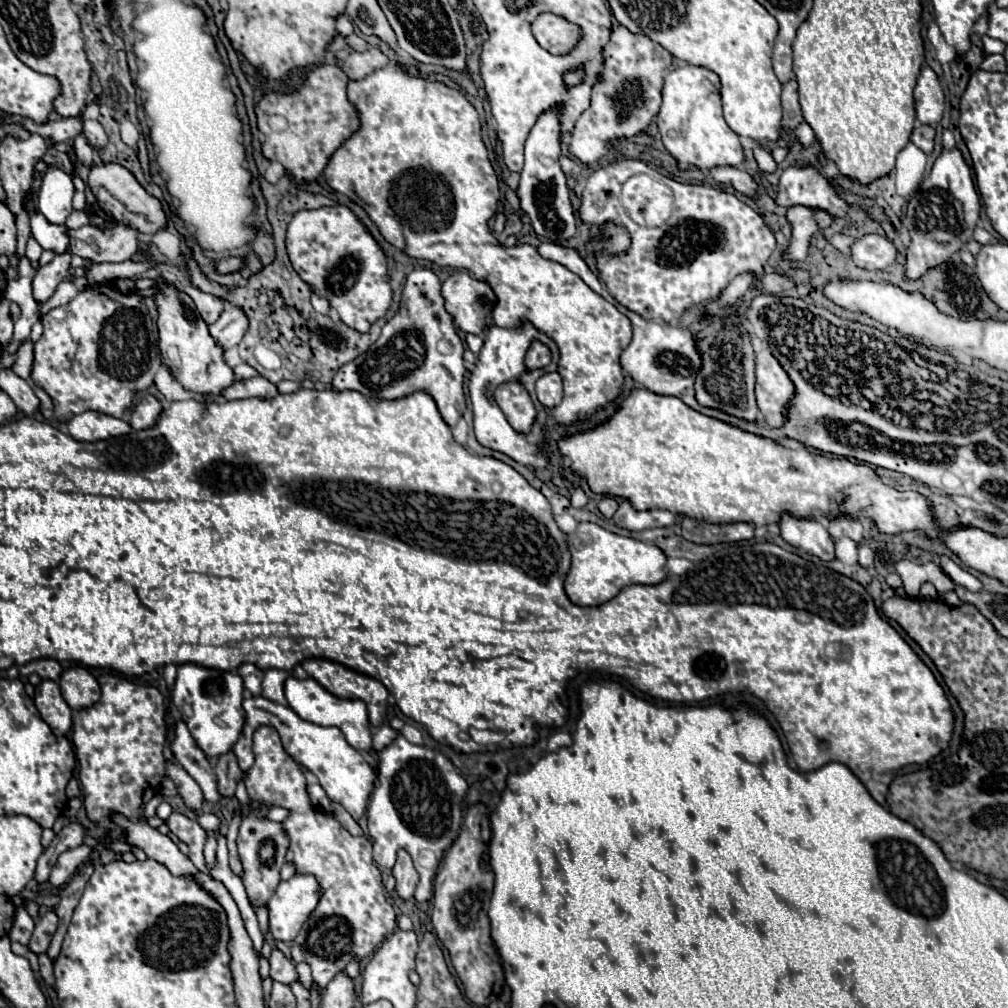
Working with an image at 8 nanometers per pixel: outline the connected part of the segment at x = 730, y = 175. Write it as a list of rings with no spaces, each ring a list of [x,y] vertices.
[[[713,168],[711,176],[719,184],[729,184],[733,190],[741,192],[747,198],[755,198],[759,194],[757,182],[745,170],[739,170],[739,168]]]

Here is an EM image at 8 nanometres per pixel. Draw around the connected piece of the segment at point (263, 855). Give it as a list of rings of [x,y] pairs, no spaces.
[[[249,812],[249,816],[243,818],[241,826],[239,826],[239,838],[237,838],[237,848],[239,848],[239,858],[243,864],[243,884],[249,896],[249,902],[253,908],[261,908],[267,906],[269,898],[273,896],[273,892],[277,890],[281,878],[279,878],[279,870],[285,864],[285,852],[287,852],[289,840],[281,828],[279,822],[271,822],[265,820],[261,816],[257,816],[255,812]]]

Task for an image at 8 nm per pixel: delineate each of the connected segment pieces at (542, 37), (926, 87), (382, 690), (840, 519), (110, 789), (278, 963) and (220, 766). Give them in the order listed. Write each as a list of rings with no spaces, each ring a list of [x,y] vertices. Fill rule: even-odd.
[[[541,12],[531,24],[531,30],[539,46],[555,56],[569,54],[581,40],[581,28],[577,24],[551,12]]]
[[[923,66],[921,76],[917,80],[915,108],[917,108],[917,120],[921,124],[937,124],[943,116],[945,94],[937,74],[929,66]]]
[[[303,660],[301,666],[307,676],[315,678],[327,692],[345,700],[363,700],[367,704],[373,728],[383,724],[387,712],[387,688],[379,680],[329,660]]]
[[[835,514],[829,524],[831,536],[849,536],[855,542],[863,538],[863,522],[859,518],[851,518],[849,514]]]
[[[105,674],[99,678],[101,700],[91,708],[73,712],[73,732],[71,742],[79,760],[79,780],[83,788],[87,816],[97,822],[101,828],[111,828],[109,814],[121,812],[129,820],[143,816],[143,802],[149,796],[155,796],[161,788],[165,776],[165,756],[163,746],[167,742],[167,724],[165,724],[165,706],[163,694],[153,686],[139,686],[121,676]]]
[[[273,950],[269,964],[271,964],[271,980],[277,980],[281,984],[291,984],[293,980],[297,980],[297,970],[293,962],[287,960],[279,950]]]
[[[233,752],[221,756],[215,764],[215,774],[217,774],[217,790],[221,798],[231,798],[235,794],[235,788],[239,780],[243,778],[243,770],[237,764],[237,758]]]

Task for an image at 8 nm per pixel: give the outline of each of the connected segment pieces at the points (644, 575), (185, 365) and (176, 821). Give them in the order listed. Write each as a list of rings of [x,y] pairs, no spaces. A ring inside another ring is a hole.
[[[581,522],[573,534],[567,534],[567,546],[571,552],[571,568],[565,578],[565,592],[569,600],[577,606],[601,606],[615,598],[621,592],[621,588],[629,584],[659,584],[661,580],[667,578],[667,572],[663,570],[667,558],[655,544],[607,532],[605,528],[591,522]]]
[[[155,278],[155,304],[157,304],[157,328],[159,328],[159,350],[165,364],[177,376],[177,380],[195,394],[217,396],[221,388],[227,388],[235,378],[233,370],[225,364],[221,348],[209,336],[207,324],[201,320],[193,300],[165,278]]]
[[[173,812],[173,814],[165,820],[165,824],[169,826],[169,830],[171,830],[179,840],[183,840],[183,842],[189,846],[189,858],[191,858],[191,862],[193,862],[197,868],[201,868],[201,872],[205,872],[211,876],[207,870],[207,866],[205,866],[205,858],[203,858],[203,844],[205,844],[205,840],[207,840],[205,830],[203,830],[193,818],[187,818],[187,816],[179,814],[179,812]]]

